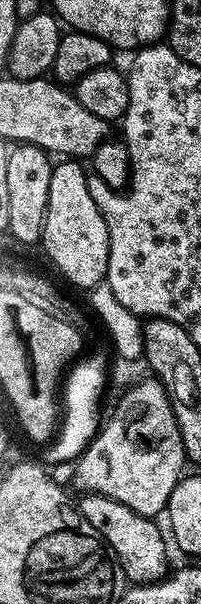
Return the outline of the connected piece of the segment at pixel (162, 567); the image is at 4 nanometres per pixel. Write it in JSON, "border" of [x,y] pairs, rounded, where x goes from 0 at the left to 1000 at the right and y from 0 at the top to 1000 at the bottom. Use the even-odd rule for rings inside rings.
{"border":[[[418,820],[413,829],[388,829],[393,849],[522,891],[522,897],[567,911],[572,921],[592,925],[592,935],[622,944],[637,962],[657,969],[677,967],[776,967],[781,962],[816,959],[836,952],[831,940],[831,901],[811,896],[811,881],[771,869],[776,863],[741,854],[692,854],[642,838],[622,838],[577,828],[547,828],[517,821]]]}

